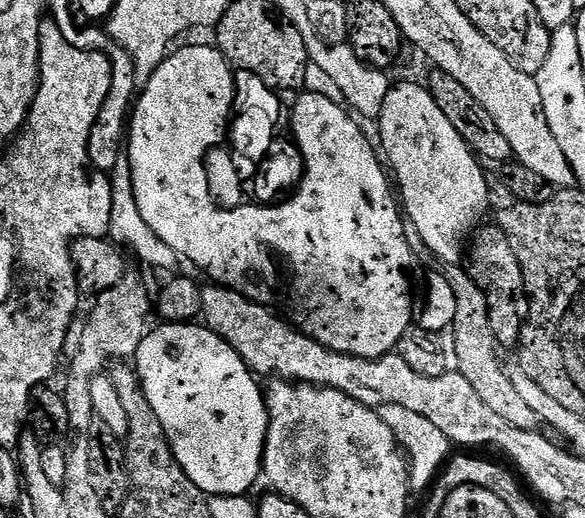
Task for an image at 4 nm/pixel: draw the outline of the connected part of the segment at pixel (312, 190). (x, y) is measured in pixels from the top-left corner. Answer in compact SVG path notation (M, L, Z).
M305 93L301 98L296 98L295 103L297 113L291 118L291 123L301 136L301 145L305 145L305 153L309 153L309 185L305 185L305 193L301 193L301 197L297 197L297 201L293 201L289 209L253 209L248 203L241 203L229 213L220 213L211 203L208 172L193 173L192 167L185 165L182 169L169 169L166 173L144 173L139 167L133 169L133 190L139 215L143 215L147 227L151 227L151 231L155 231L155 235L163 239L167 247L171 247L180 257L184 257L190 266L198 265L209 276L210 282L233 289L236 293L242 293L244 297L250 297L260 305L276 307L296 328L311 339L315 339L323 347L334 349L336 353L349 353L353 357L372 359L386 357L388 353L396 350L403 335L415 321L413 289L409 286L409 268L413 265L415 250L408 246L408 241L404 237L403 213L399 208L394 186L387 176L386 166L375 145L373 150L372 143L365 138L364 131L357 126L358 118L349 117L350 110L344 104L336 105L331 98L324 97L321 93Z

